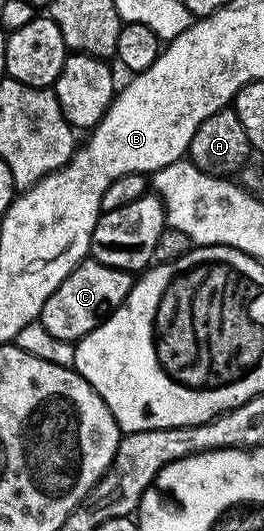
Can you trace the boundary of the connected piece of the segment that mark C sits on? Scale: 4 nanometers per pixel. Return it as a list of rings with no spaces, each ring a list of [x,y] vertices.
[[[86,259],[77,265],[59,283],[59,287],[43,303],[43,311],[40,315],[40,323],[55,339],[78,342],[97,328],[114,309],[121,306],[131,291],[134,274],[128,269],[116,269],[110,265],[104,265],[92,259]]]

